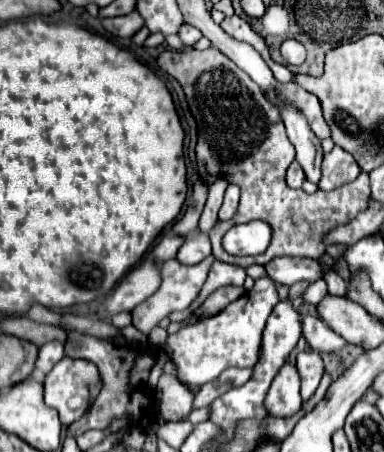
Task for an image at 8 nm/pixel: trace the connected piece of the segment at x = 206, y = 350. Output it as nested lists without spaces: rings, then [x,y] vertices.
[[[270,278],[256,280],[250,292],[244,292],[236,302],[228,304],[220,314],[204,318],[192,326],[180,328],[176,334],[168,336],[168,344],[174,350],[172,362],[178,370],[178,380],[186,386],[204,386],[216,380],[226,368],[252,368],[258,362],[260,334],[266,326],[272,308],[278,302],[276,284]]]

